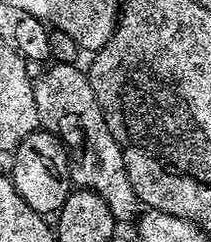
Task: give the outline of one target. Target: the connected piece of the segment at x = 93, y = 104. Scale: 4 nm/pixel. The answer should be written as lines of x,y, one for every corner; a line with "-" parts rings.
52,62
46,68
48,71
34,80
40,128
56,135
63,144
71,164
71,182
76,188
97,193
97,197
109,205
115,220
134,220
137,200
133,185
129,185
123,149
113,133
109,133
109,125
105,125
101,105
97,105
97,97
87,80
87,71
77,68
75,63

